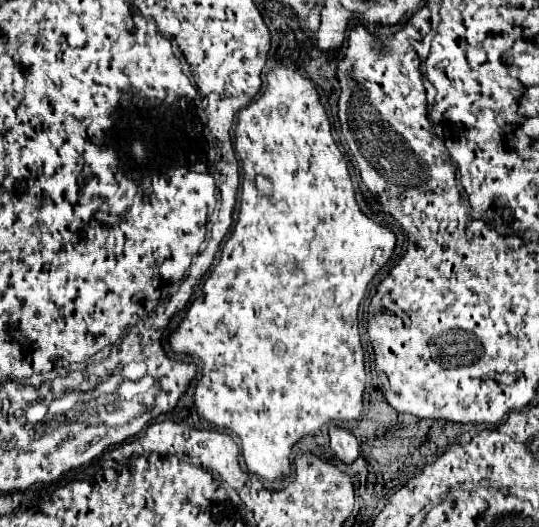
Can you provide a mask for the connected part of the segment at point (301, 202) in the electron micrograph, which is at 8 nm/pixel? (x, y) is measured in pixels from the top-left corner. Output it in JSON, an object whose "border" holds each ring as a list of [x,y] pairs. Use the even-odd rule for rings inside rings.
{"border":[[[277,67],[267,75],[267,89],[261,97],[257,97],[249,107],[245,107],[239,115],[239,125],[235,129],[235,151],[243,163],[243,185],[241,185],[241,209],[239,219],[233,227],[231,237],[223,245],[221,259],[211,271],[209,279],[203,285],[203,295],[199,295],[191,307],[187,309],[187,315],[183,317],[181,325],[171,333],[171,347],[175,353],[191,353],[201,363],[201,379],[197,381],[195,389],[195,407],[199,415],[209,421],[215,427],[229,429],[241,445],[245,463],[249,473],[259,475],[267,481],[279,481],[281,477],[289,475],[289,451],[291,447],[303,437],[303,435],[315,435],[323,425],[331,423],[347,423],[355,421],[361,415],[363,409],[363,391],[365,391],[365,365],[363,365],[363,347],[359,341],[359,321],[357,311],[359,303],[367,291],[369,281],[373,275],[385,265],[385,261],[391,257],[395,249],[395,235],[389,229],[383,229],[369,217],[365,217],[357,203],[355,203],[355,191],[351,183],[351,175],[347,169],[347,161],[343,153],[337,149],[331,125],[325,115],[323,105],[319,103],[317,91],[309,79],[303,75],[289,71],[285,67]],[[265,175],[271,181],[271,193],[269,197],[263,197],[255,185],[255,177]]]}

